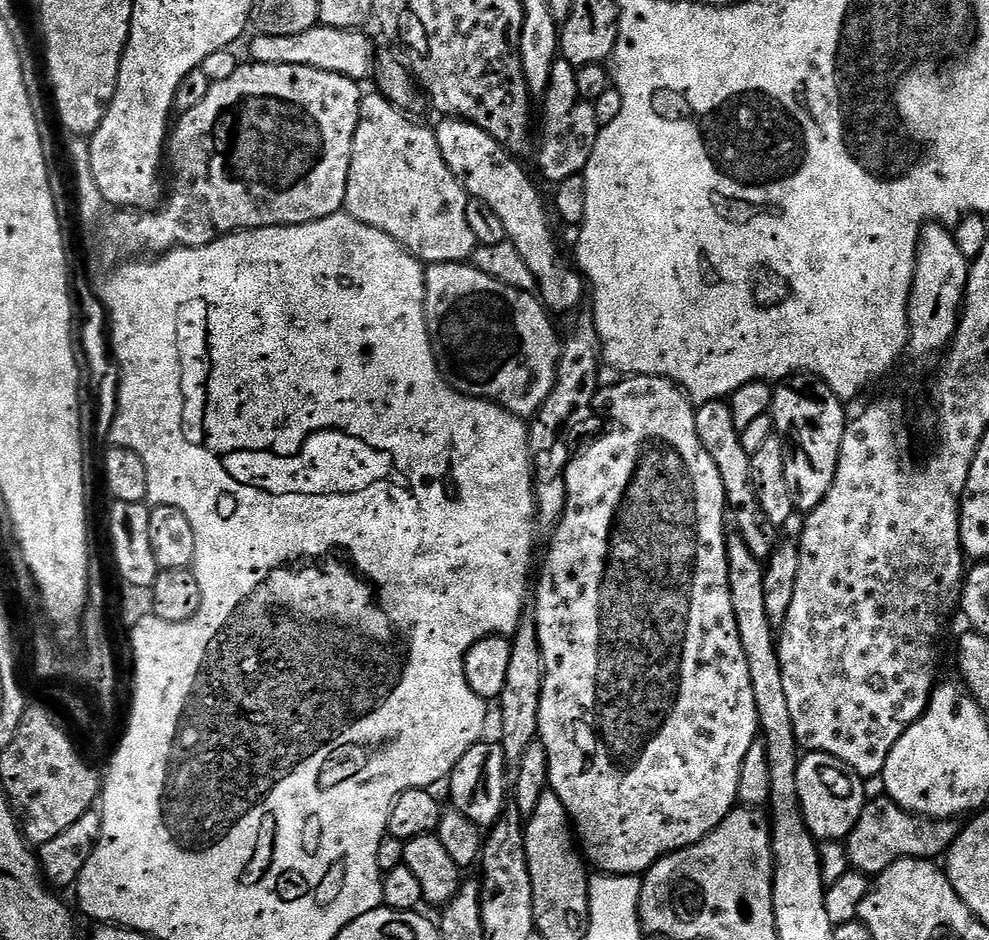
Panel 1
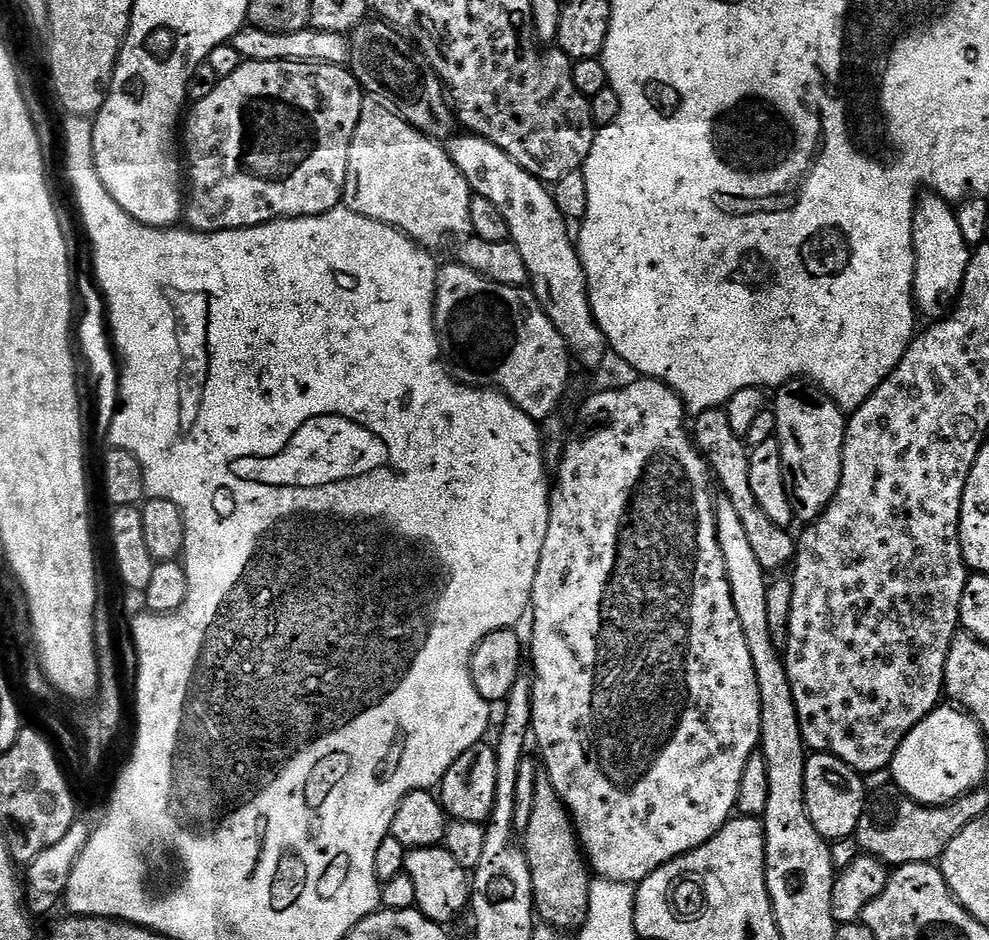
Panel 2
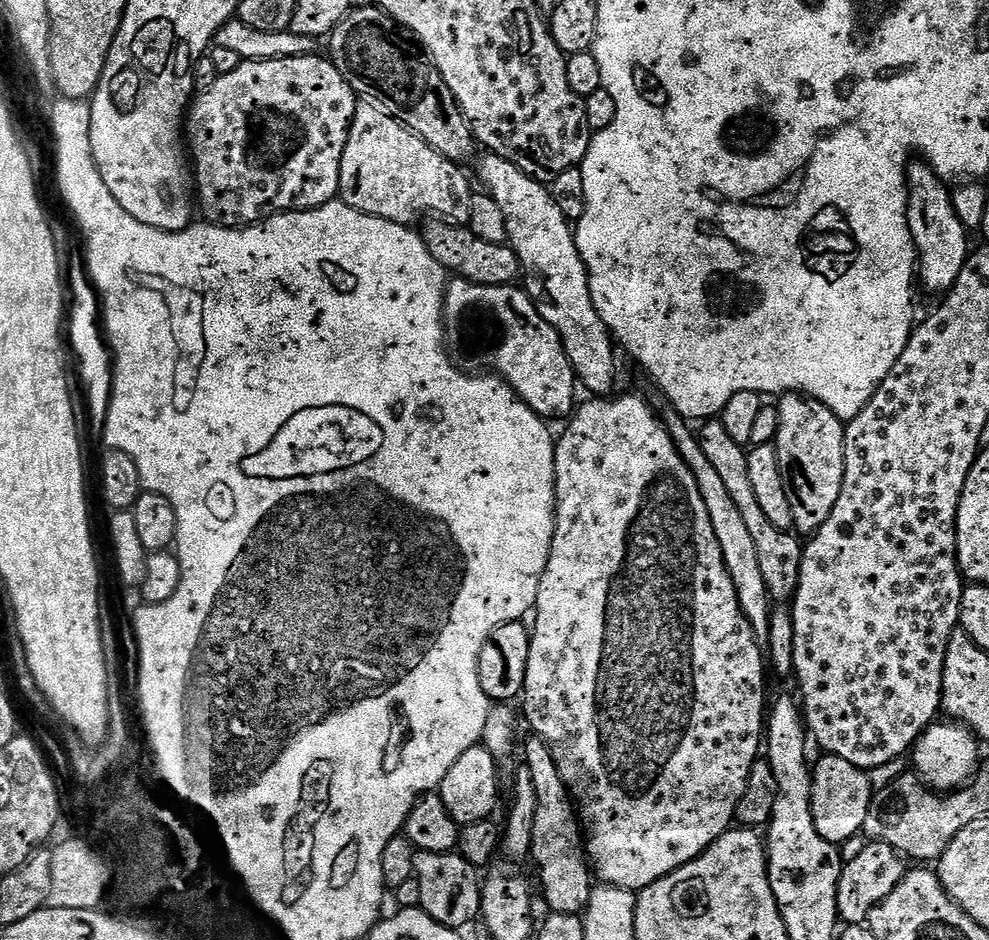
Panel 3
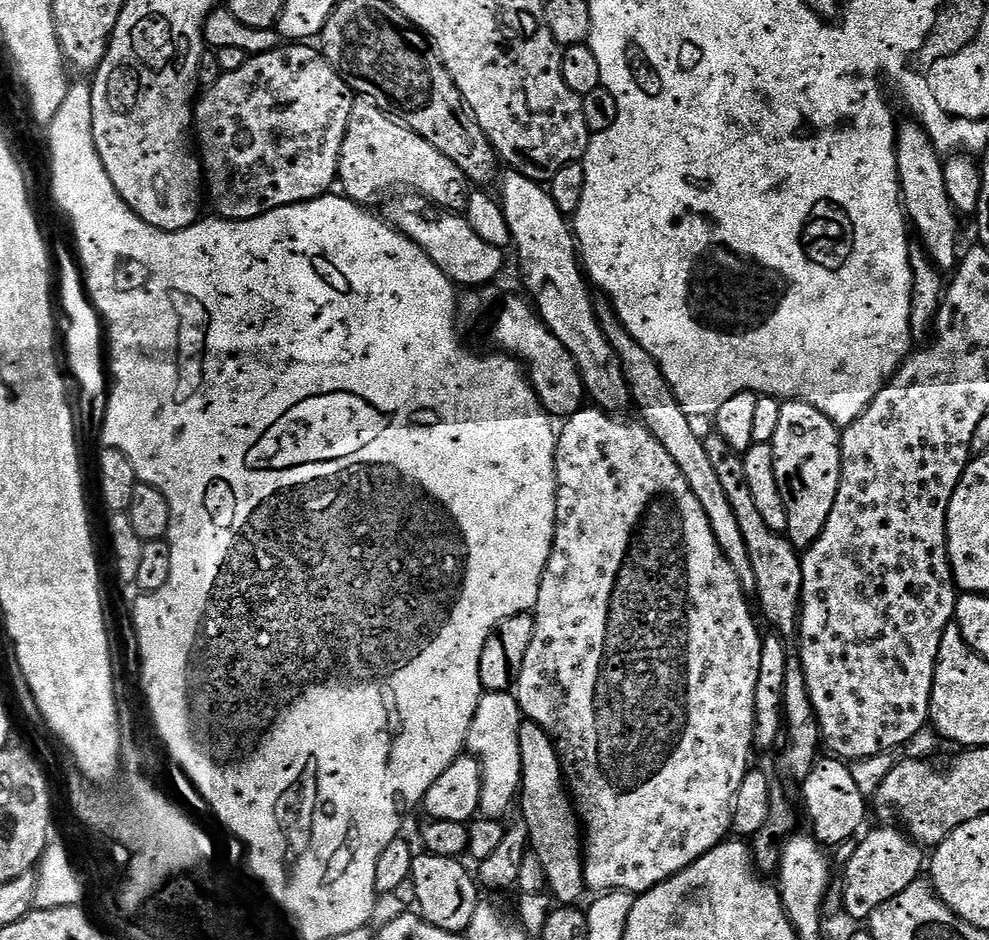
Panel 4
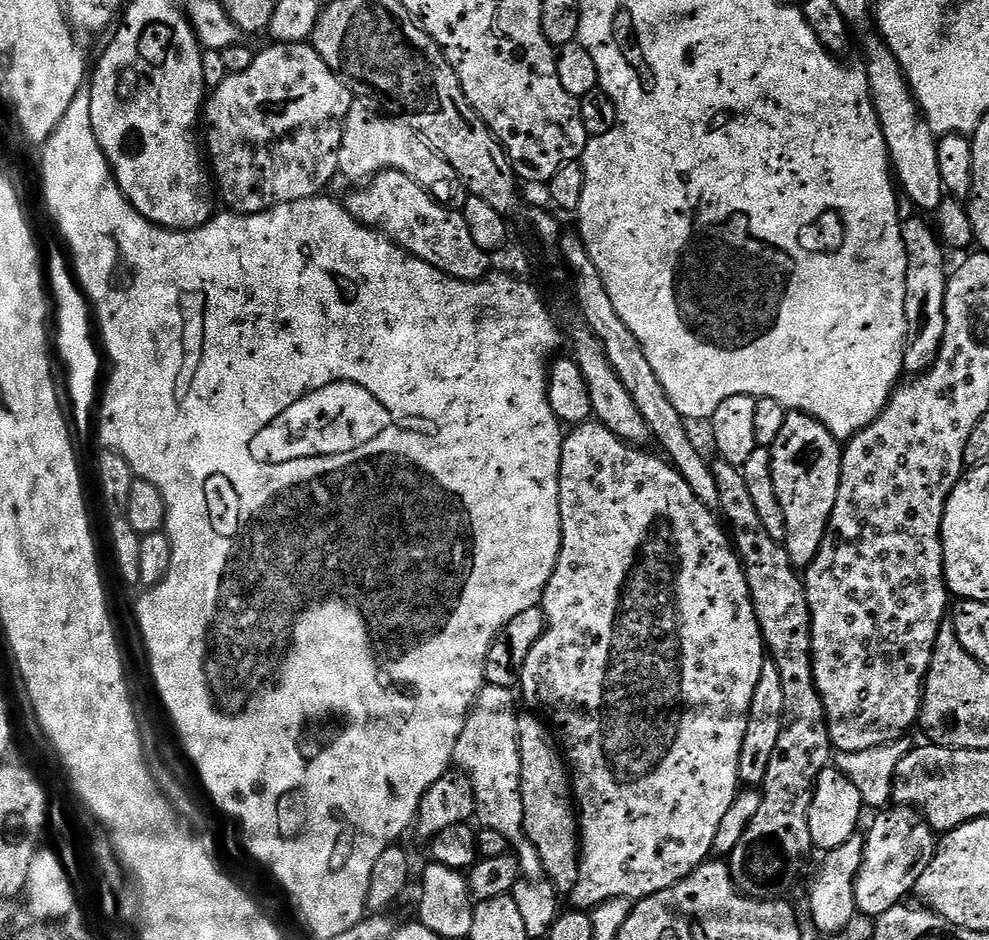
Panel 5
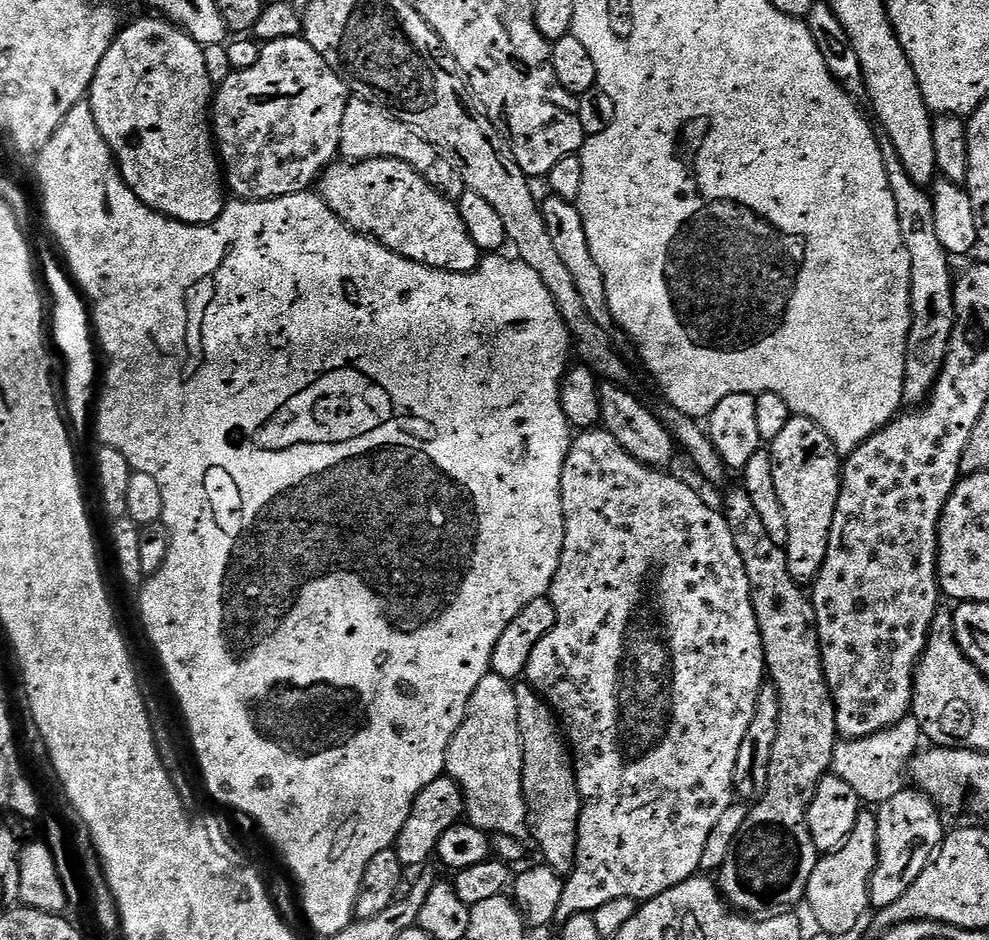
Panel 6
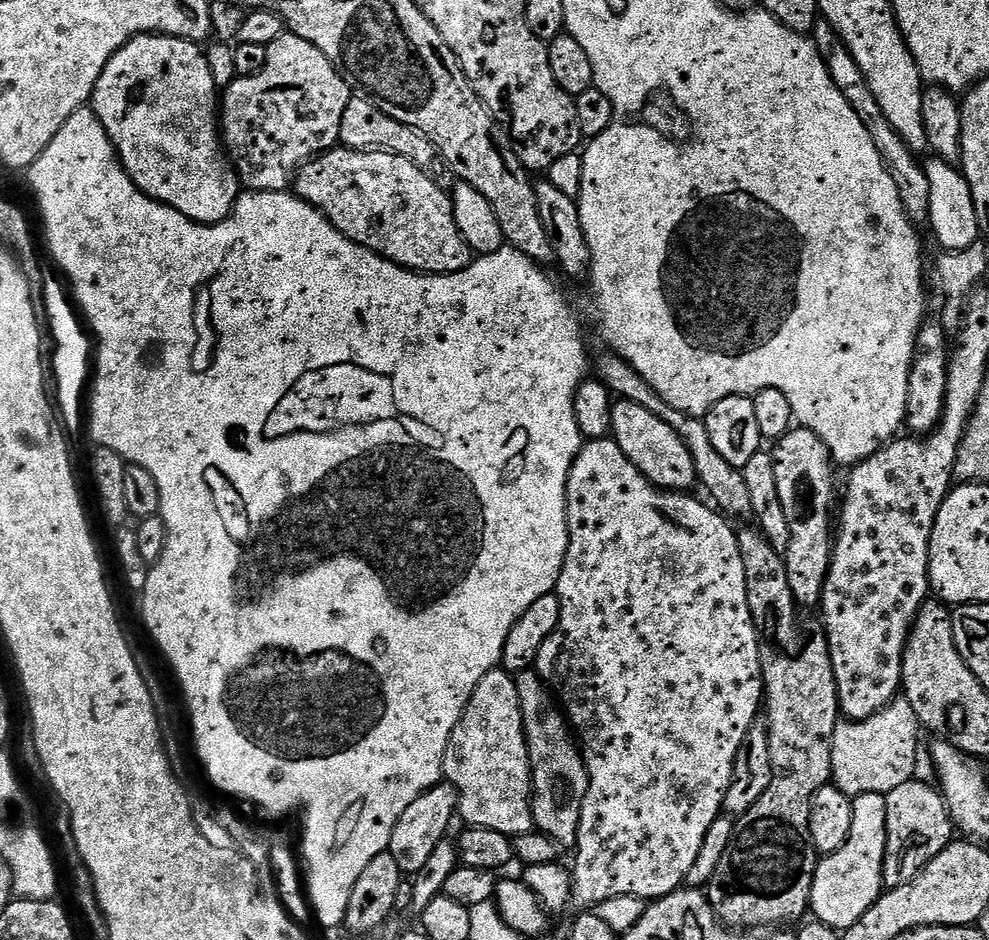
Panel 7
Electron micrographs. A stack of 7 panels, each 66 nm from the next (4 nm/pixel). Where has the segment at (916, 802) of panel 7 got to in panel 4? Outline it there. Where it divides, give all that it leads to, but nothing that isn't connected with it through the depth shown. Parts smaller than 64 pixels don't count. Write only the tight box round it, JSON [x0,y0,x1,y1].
[844,826,926,922]

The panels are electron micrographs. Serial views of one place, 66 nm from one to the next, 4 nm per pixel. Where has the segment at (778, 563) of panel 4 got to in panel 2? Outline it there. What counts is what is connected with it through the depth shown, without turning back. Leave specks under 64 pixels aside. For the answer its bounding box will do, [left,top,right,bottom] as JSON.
[690,408,796,574]

